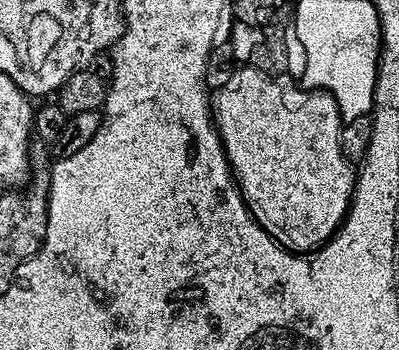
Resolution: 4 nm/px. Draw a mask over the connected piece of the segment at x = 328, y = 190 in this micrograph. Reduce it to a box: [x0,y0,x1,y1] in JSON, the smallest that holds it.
[220,72,367,258]

